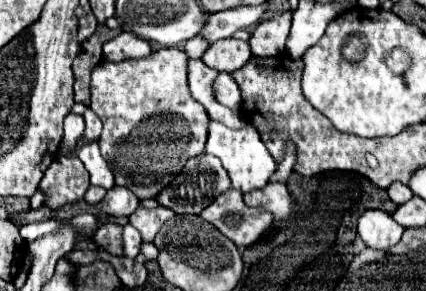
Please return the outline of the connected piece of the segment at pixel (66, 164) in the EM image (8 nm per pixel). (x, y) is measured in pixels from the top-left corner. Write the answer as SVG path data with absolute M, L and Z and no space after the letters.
M58 157L40 181L40 189L46 193L46 205L52 209L80 201L88 187L88 171L78 157Z

